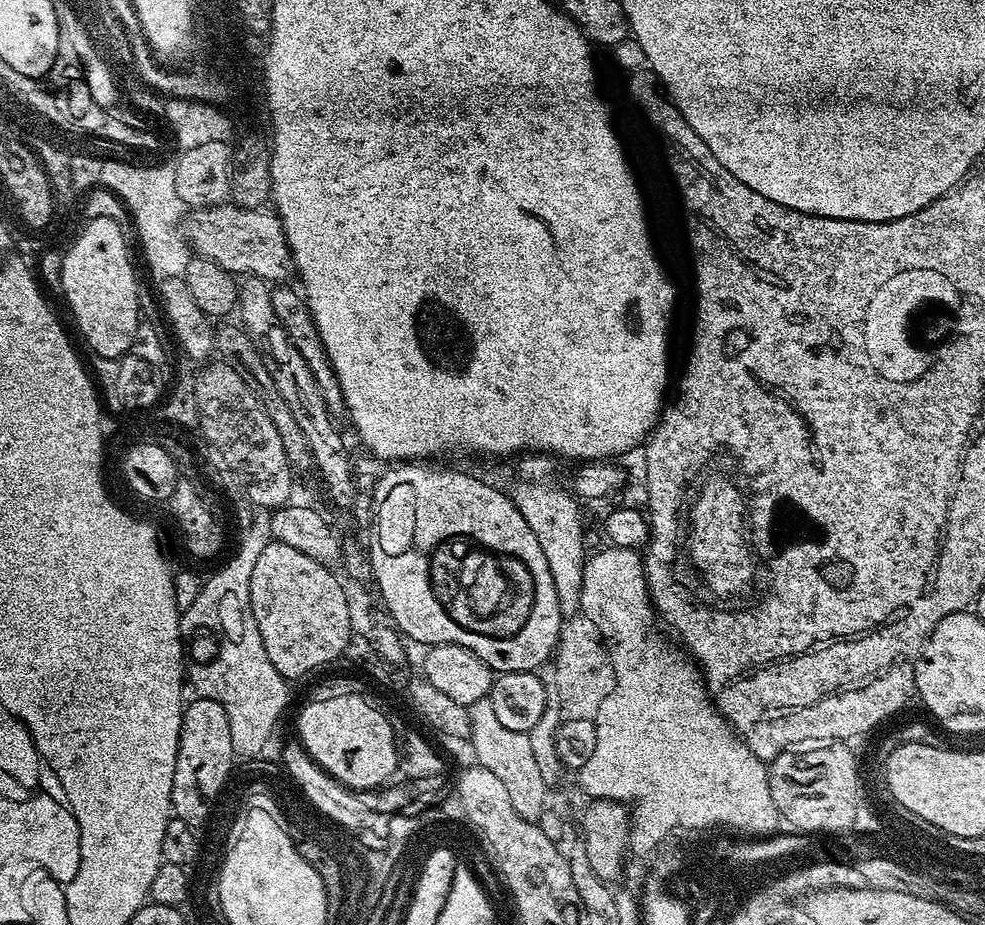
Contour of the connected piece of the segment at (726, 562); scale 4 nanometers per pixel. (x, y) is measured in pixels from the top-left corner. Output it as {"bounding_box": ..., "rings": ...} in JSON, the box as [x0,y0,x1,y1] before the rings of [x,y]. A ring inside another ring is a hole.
{"bounding_box":[688,480,753,590],"rings":[[[712,480],[700,492],[700,497],[692,504],[692,529],[688,532],[688,560],[700,564],[708,580],[712,580],[713,586],[719,586],[722,590],[740,588],[744,580],[748,580],[750,571],[750,554],[753,549],[744,541],[740,531],[744,528],[744,496],[736,489],[735,484],[730,480]]]}

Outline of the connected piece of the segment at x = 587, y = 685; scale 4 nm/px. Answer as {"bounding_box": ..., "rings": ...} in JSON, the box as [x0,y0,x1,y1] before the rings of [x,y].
{"bounding_box":[554,621,616,720],"rings":[[[588,621],[588,628],[580,632],[580,636],[560,636],[559,645],[554,653],[556,664],[556,680],[554,686],[558,690],[560,711],[569,720],[590,719],[598,708],[606,703],[608,695],[616,687],[616,666],[610,653],[610,642],[605,640],[600,625]]]}

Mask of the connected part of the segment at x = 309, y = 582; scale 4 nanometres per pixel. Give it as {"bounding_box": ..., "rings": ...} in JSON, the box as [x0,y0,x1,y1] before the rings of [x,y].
{"bounding_box":[250,540,353,682],"rings":[[[281,540],[268,543],[266,550],[258,554],[254,570],[250,570],[250,606],[254,622],[258,622],[258,634],[262,634],[262,646],[266,646],[270,662],[274,662],[274,670],[289,681],[295,682],[299,676],[339,661],[344,655],[353,632],[346,597],[336,578],[337,573],[329,565],[319,564],[310,554],[302,554],[302,550],[294,550],[294,546],[286,546]]]}

